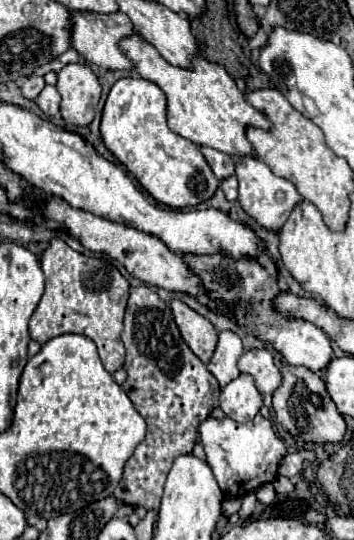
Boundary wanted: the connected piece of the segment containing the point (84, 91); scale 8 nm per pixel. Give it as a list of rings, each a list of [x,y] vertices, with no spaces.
[[[69,63],[57,73],[55,85],[63,97],[61,115],[69,125],[89,125],[95,117],[93,103],[99,101],[101,85],[85,63]]]

